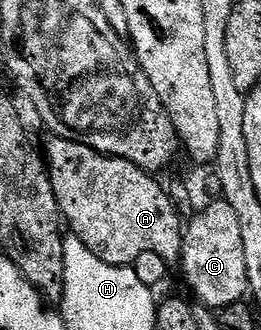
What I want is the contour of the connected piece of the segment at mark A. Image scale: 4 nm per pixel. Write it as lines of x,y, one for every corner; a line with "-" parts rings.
52,135
49,138
48,146
43,146
42,153
46,158
54,195
58,199
61,218
66,222
71,236
82,239
82,243
86,243
86,247
90,247
98,259
111,265
131,266
142,251
154,251
154,255
162,255
162,259
169,263
179,262
184,242
182,221
180,225
181,210
169,197
167,188
156,182
159,180
153,174
126,159
100,153
94,147
83,145
70,137

